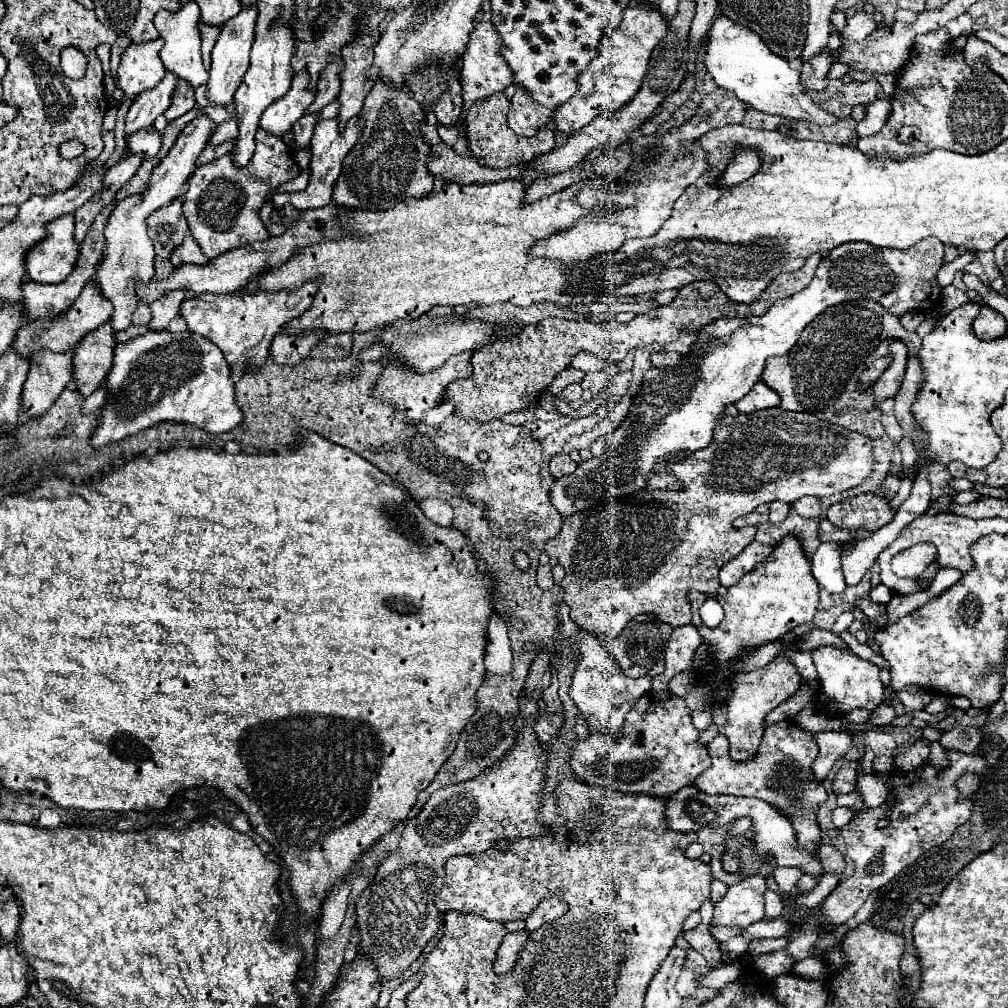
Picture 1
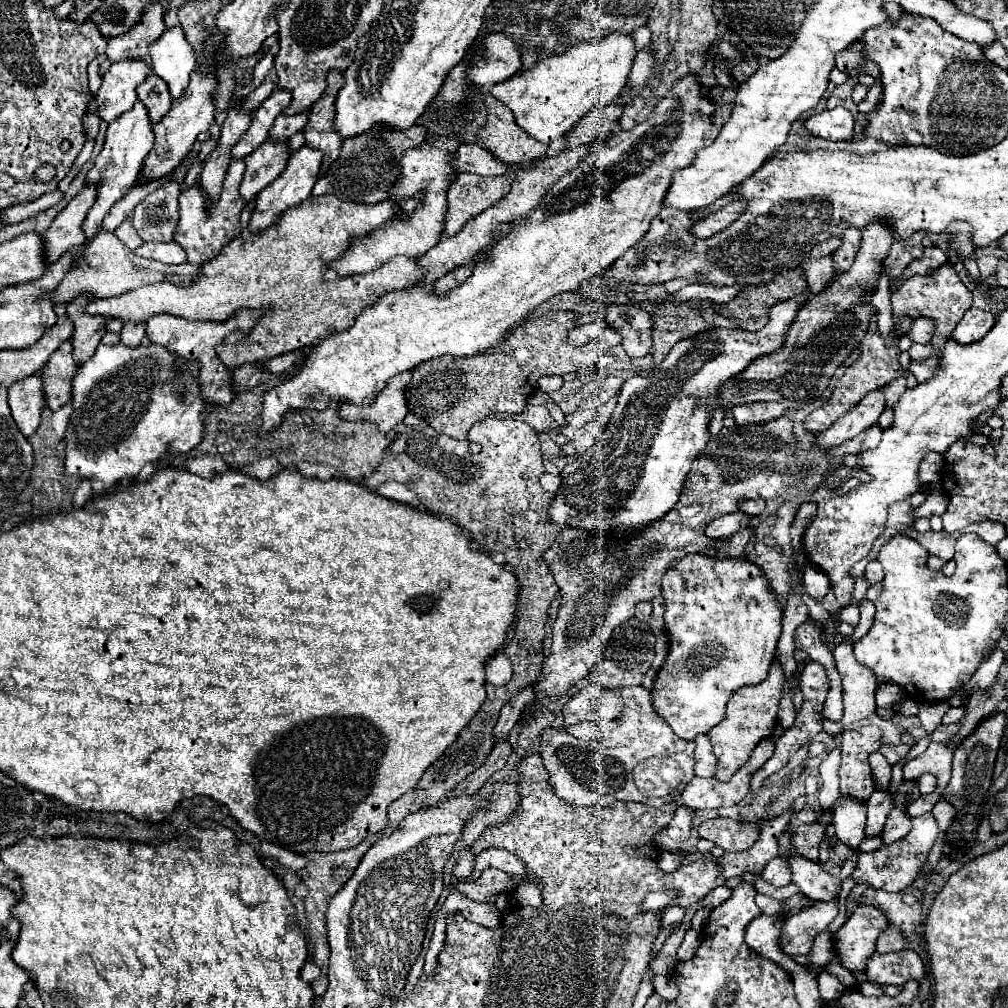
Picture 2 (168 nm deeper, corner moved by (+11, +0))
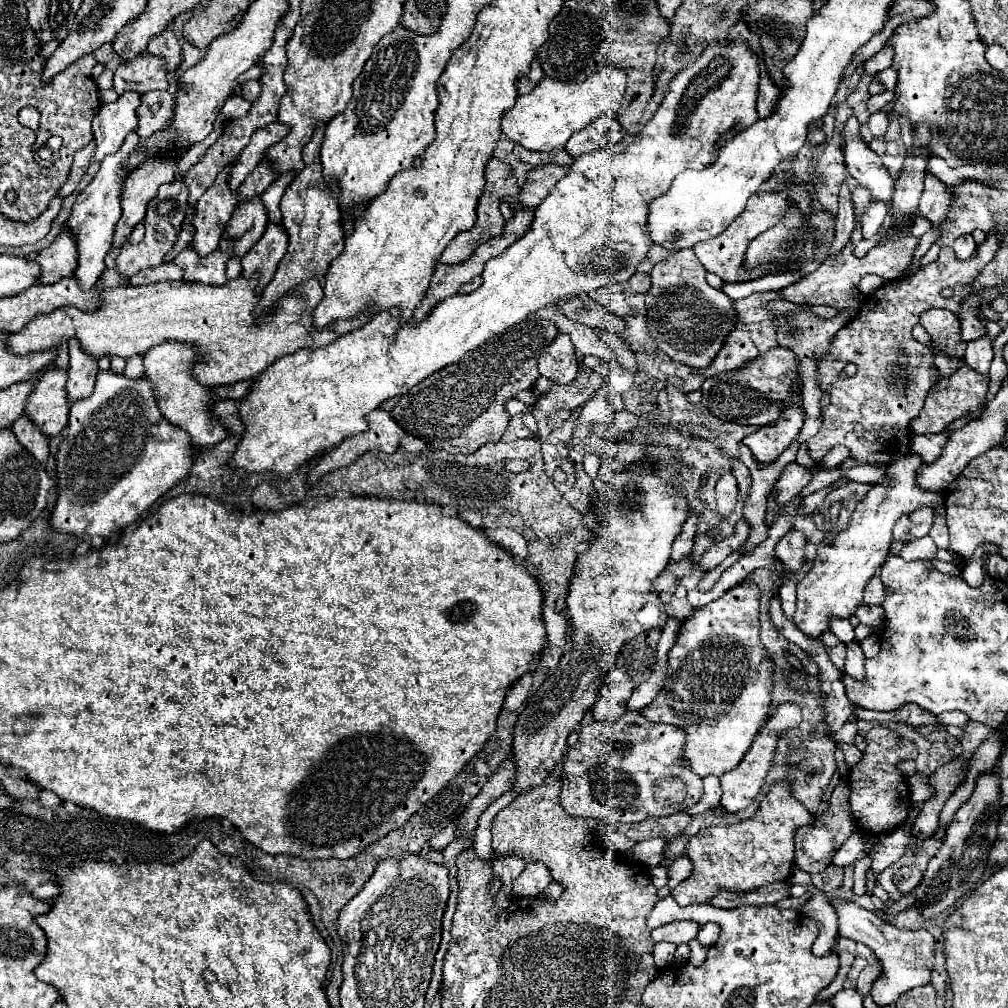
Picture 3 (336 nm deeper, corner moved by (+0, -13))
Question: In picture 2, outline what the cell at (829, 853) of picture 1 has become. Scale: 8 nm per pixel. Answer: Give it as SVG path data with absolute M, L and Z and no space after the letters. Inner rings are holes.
M825 809L823 815L817 821L813 821L811 825L801 825L795 829L795 833L793 833L795 853L799 853L811 861L819 859L819 843L825 835L827 825L831 823L831 813L833 813L831 809Z

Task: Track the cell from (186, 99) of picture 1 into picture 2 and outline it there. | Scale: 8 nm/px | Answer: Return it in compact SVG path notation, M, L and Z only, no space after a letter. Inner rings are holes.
M149 73L147 79L137 87L139 101L147 107L151 123L159 123L159 119L171 109L171 95L167 91L167 83L159 79L155 73Z

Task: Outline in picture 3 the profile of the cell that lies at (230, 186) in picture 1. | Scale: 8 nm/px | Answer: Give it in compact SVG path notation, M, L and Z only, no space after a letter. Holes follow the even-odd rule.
M188 246L184 248L174 262L186 270L184 280L204 282L204 284L224 284L226 282L226 264L232 258L232 252L214 250L208 256L198 256L198 252Z

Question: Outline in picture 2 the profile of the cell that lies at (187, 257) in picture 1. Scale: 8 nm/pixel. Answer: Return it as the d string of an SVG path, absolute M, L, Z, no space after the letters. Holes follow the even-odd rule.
M143 243L139 247L139 251L135 251L135 255L139 257L147 257L147 259L155 259L159 263L167 263L167 265L177 265L177 263L185 263L185 251L175 243Z

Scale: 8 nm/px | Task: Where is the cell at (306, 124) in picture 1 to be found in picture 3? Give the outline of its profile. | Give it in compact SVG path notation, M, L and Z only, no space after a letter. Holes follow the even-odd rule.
M254 196L252 200L244 200L242 204L236 206L230 224L226 226L220 248L226 248L226 240L234 236L234 240L238 240L238 250L234 248L234 256L244 256L262 236L266 224L268 224L268 214L260 196Z

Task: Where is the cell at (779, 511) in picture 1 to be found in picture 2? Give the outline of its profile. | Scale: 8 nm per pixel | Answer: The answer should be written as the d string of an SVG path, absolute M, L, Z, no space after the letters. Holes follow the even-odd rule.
M739 499L739 511L747 513L747 515L761 515L765 509L765 499Z

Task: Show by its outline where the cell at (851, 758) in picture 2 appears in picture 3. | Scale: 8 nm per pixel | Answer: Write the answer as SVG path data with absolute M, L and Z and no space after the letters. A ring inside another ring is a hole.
M876 726L868 732L868 750L864 750L862 760L850 770L850 808L858 822L858 828L878 836L900 826L908 816L908 784L900 774L896 764L900 760L912 760L918 756L916 746L900 738L896 732Z

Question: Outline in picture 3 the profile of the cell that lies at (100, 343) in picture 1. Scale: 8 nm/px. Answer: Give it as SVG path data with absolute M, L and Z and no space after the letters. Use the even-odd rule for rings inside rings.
M60 368L48 370L28 398L26 416L34 424L38 424L38 428L46 436L60 434L62 428L68 424L70 400L66 394L66 382L68 382L66 370Z

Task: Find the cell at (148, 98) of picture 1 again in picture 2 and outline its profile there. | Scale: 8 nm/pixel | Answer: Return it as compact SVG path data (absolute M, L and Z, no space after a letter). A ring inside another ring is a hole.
M137 101L131 111L119 115L113 123L109 123L103 149L99 151L99 155L97 155L97 159L95 159L95 163L89 169L87 179L85 179L85 185L91 185L91 183L97 185L97 199L83 221L83 233L89 241L95 239L95 235L99 233L101 221L109 213L109 209L133 187L151 147L153 147L151 121L149 121L149 115L147 115L147 109L143 107L143 103Z

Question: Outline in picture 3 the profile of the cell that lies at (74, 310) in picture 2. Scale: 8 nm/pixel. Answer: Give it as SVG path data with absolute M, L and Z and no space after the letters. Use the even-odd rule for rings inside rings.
M76 338L70 340L70 374L68 374L68 398L80 400L92 394L94 382L98 374L98 358L88 356L82 350L82 344L78 344Z

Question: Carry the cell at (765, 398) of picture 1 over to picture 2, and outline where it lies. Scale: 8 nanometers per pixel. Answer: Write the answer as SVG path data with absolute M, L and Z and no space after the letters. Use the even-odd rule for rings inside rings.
M751 403L751 405L739 405L733 409L733 419L737 425L759 425L773 421L785 413L785 407L781 403Z

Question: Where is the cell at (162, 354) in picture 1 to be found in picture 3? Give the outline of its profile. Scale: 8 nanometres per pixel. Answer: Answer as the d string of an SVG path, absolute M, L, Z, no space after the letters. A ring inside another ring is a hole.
M102 370L98 372L94 394L86 400L72 402L68 418L68 436L62 440L56 454L56 472L60 482L60 498L52 512L52 526L74 536L88 534L110 538L112 532L136 522L172 486L190 476L194 464L192 438L184 428L170 424L154 398L154 388L148 378L128 378L124 374Z

